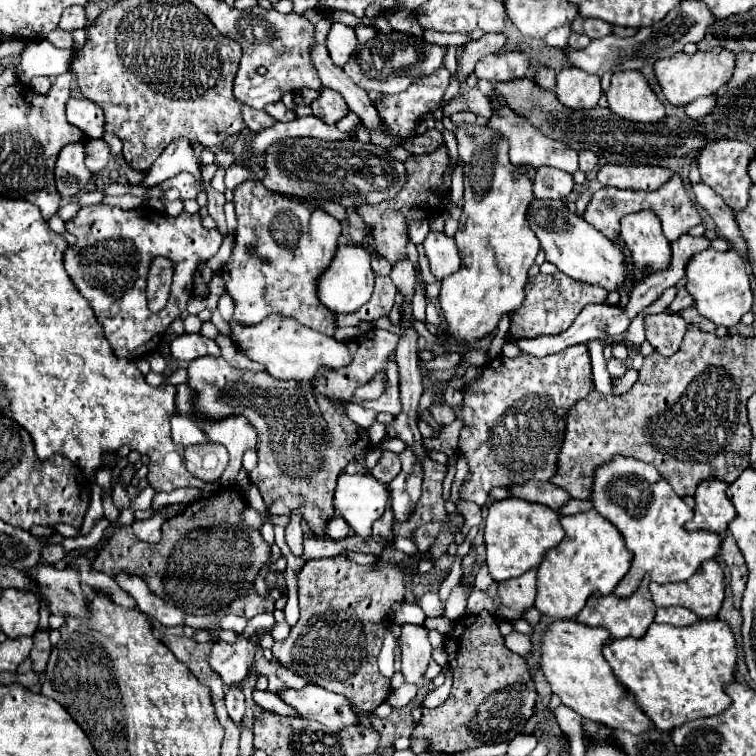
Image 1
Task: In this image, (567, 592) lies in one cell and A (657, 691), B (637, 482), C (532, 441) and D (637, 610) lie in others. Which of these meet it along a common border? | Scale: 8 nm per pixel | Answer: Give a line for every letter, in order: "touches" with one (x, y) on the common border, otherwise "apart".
A: apart
B: touches (624, 542)
C: apart
D: touches (588, 599)

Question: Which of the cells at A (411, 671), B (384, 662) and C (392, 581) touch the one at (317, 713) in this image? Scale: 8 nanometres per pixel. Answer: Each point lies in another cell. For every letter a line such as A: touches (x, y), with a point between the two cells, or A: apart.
A: apart
B: apart
C: touches (339, 693)

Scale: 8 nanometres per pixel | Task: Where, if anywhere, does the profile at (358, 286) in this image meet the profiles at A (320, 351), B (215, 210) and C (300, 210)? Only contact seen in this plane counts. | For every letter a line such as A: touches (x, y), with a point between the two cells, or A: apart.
A: apart
B: apart
C: touches (318, 281)

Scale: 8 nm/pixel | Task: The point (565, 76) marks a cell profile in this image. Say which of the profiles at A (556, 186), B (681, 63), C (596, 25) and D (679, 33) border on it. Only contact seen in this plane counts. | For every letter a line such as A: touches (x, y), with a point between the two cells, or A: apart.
A: apart
B: apart
C: apart
D: touches (586, 71)

